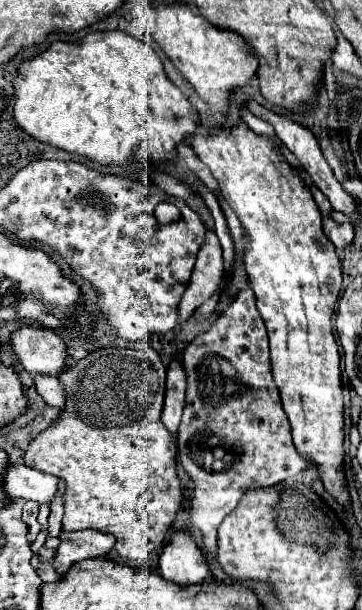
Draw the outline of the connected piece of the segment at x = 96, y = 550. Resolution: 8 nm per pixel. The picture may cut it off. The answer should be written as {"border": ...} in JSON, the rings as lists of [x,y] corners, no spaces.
{"border":[[[93,529],[71,531],[71,533],[61,531],[59,539],[61,539],[61,545],[53,557],[53,567],[57,567],[57,571],[61,573],[65,573],[75,561],[107,555],[107,551],[115,543],[113,535],[93,531]]]}

